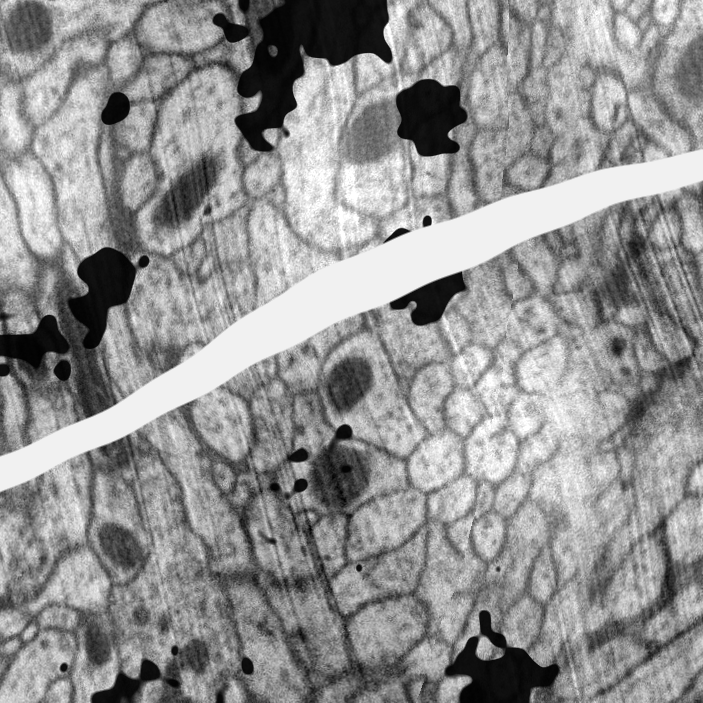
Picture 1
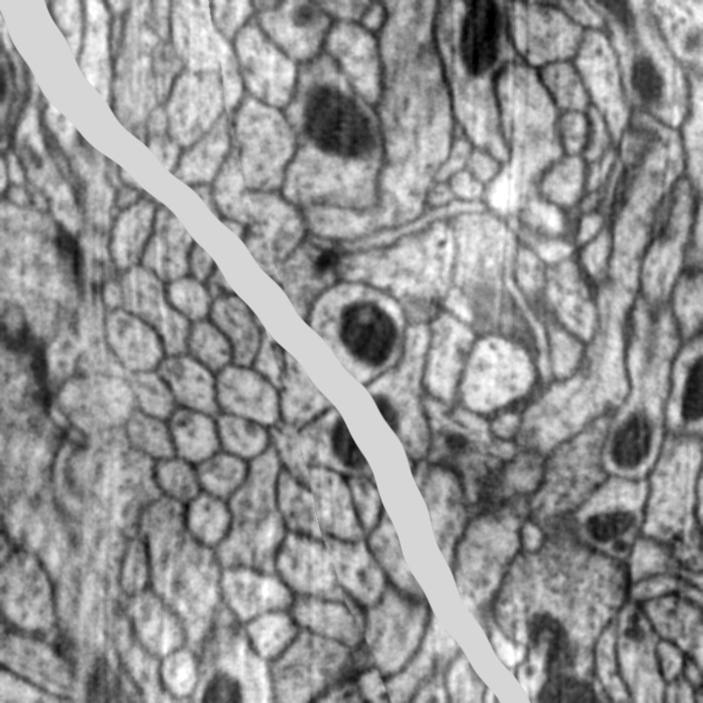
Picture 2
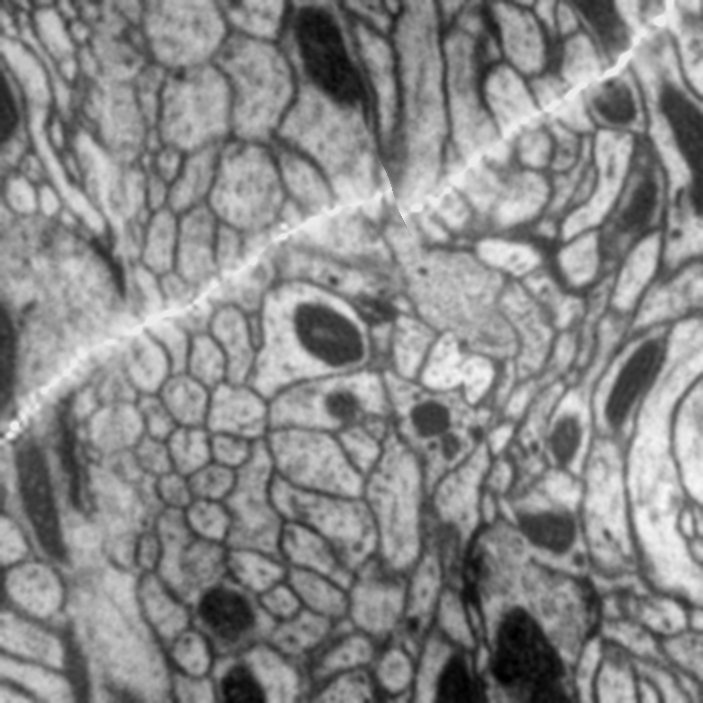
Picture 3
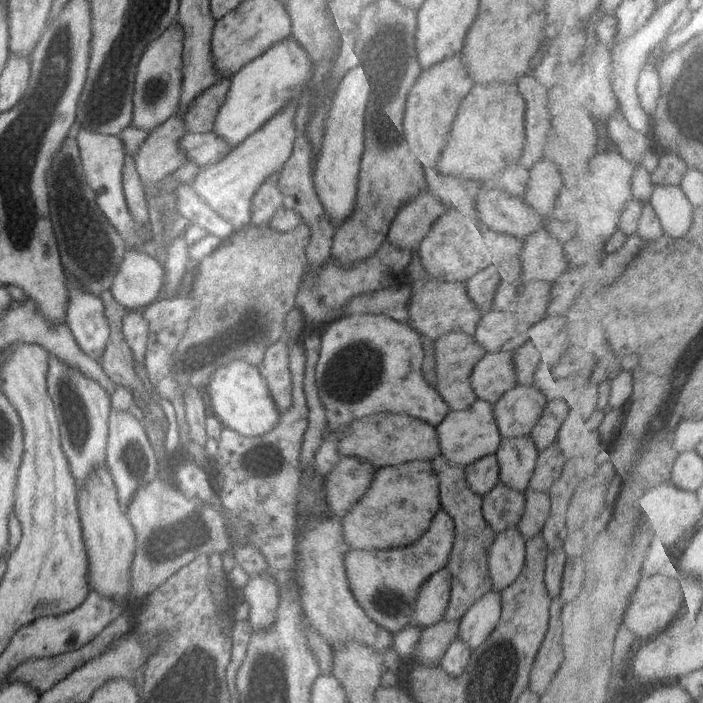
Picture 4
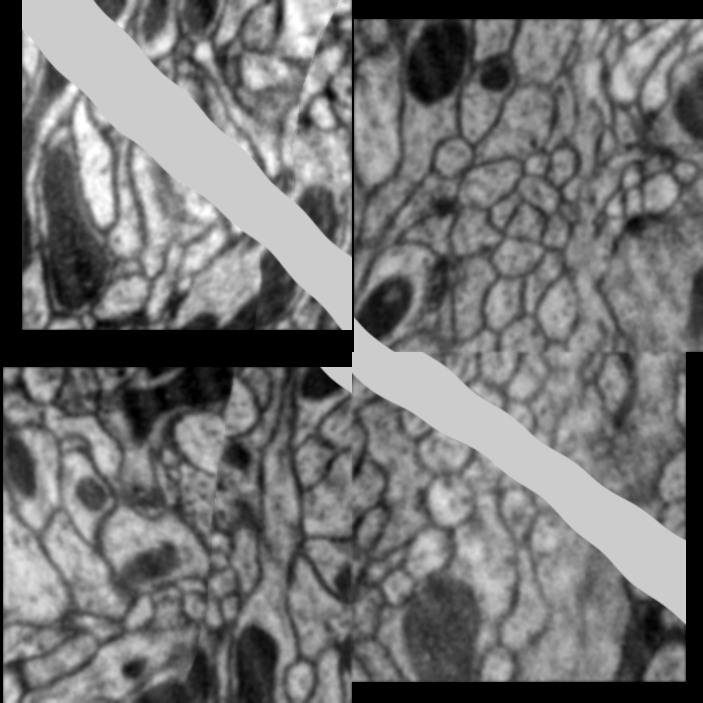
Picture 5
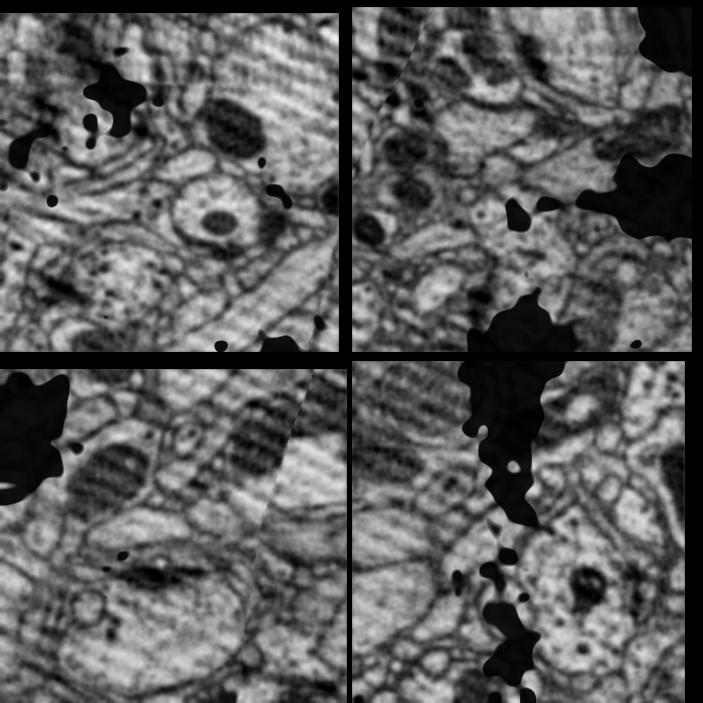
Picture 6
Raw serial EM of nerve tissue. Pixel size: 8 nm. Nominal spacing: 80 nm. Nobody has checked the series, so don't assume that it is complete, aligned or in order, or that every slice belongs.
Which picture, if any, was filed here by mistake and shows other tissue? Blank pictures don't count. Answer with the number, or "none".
6

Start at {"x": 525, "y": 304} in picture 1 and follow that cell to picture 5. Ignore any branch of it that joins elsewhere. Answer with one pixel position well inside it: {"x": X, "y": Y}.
{"x": 553, "y": 265}

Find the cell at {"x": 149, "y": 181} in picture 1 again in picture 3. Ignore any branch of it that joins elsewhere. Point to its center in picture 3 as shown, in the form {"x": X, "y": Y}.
{"x": 518, "y": 198}

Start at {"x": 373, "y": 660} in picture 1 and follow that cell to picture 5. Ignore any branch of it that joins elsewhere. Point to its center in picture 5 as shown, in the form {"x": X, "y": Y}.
{"x": 369, "y": 530}

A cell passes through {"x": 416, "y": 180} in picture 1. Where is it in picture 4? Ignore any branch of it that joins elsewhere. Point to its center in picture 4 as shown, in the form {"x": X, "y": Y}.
{"x": 432, "y": 102}

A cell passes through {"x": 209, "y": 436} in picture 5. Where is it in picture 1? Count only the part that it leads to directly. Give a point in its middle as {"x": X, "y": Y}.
{"x": 222, "y": 422}

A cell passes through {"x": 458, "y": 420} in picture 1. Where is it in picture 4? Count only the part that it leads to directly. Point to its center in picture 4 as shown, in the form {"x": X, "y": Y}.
{"x": 492, "y": 376}

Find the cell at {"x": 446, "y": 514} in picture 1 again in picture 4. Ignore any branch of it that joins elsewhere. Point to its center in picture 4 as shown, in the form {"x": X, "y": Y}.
{"x": 483, "y": 476}

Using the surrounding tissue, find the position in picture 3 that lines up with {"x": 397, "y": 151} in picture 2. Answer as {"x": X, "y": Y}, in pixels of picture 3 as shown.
{"x": 393, "y": 162}

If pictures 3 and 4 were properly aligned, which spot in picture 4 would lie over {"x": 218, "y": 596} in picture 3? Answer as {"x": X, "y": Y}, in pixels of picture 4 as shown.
{"x": 499, "y": 655}

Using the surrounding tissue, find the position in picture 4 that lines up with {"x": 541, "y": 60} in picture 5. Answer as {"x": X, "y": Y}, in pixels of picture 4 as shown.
{"x": 510, "y": 45}

